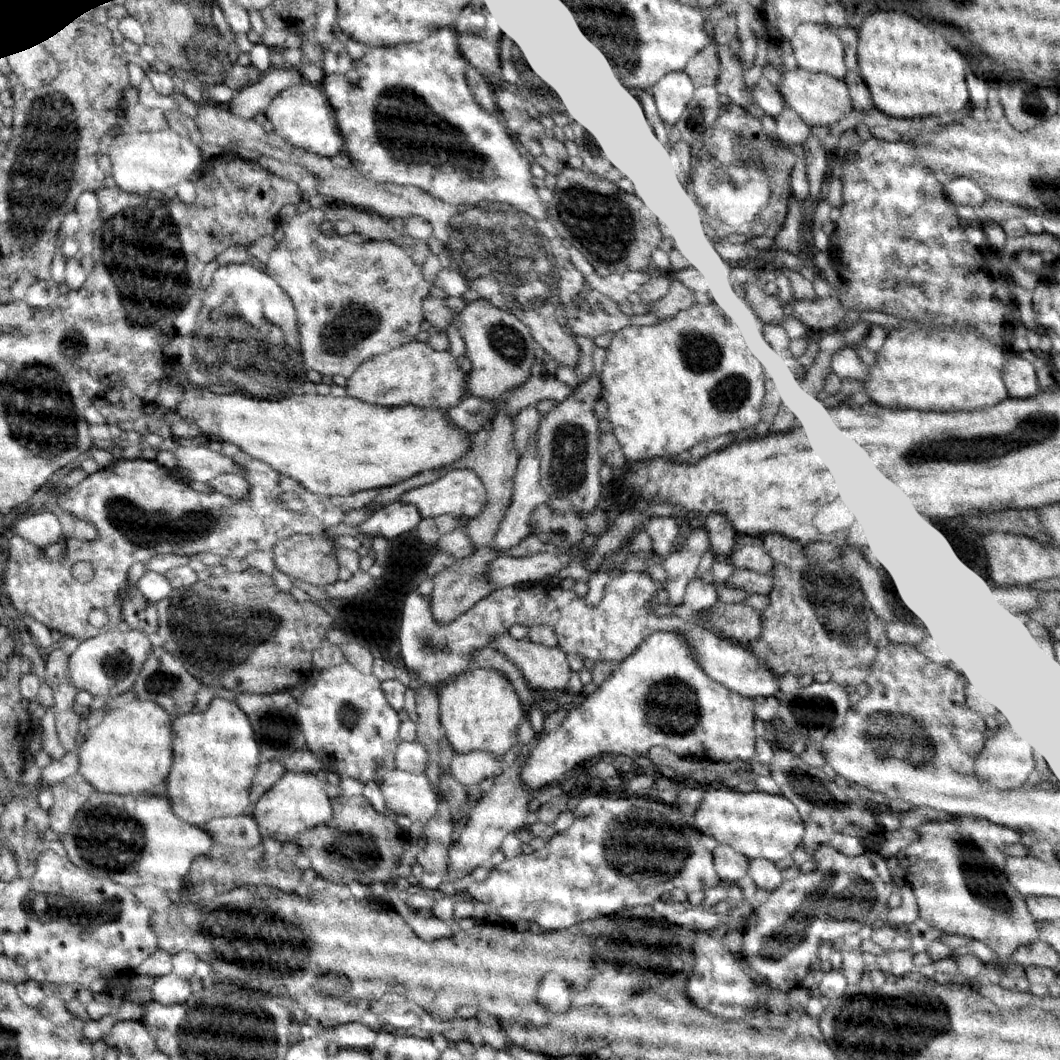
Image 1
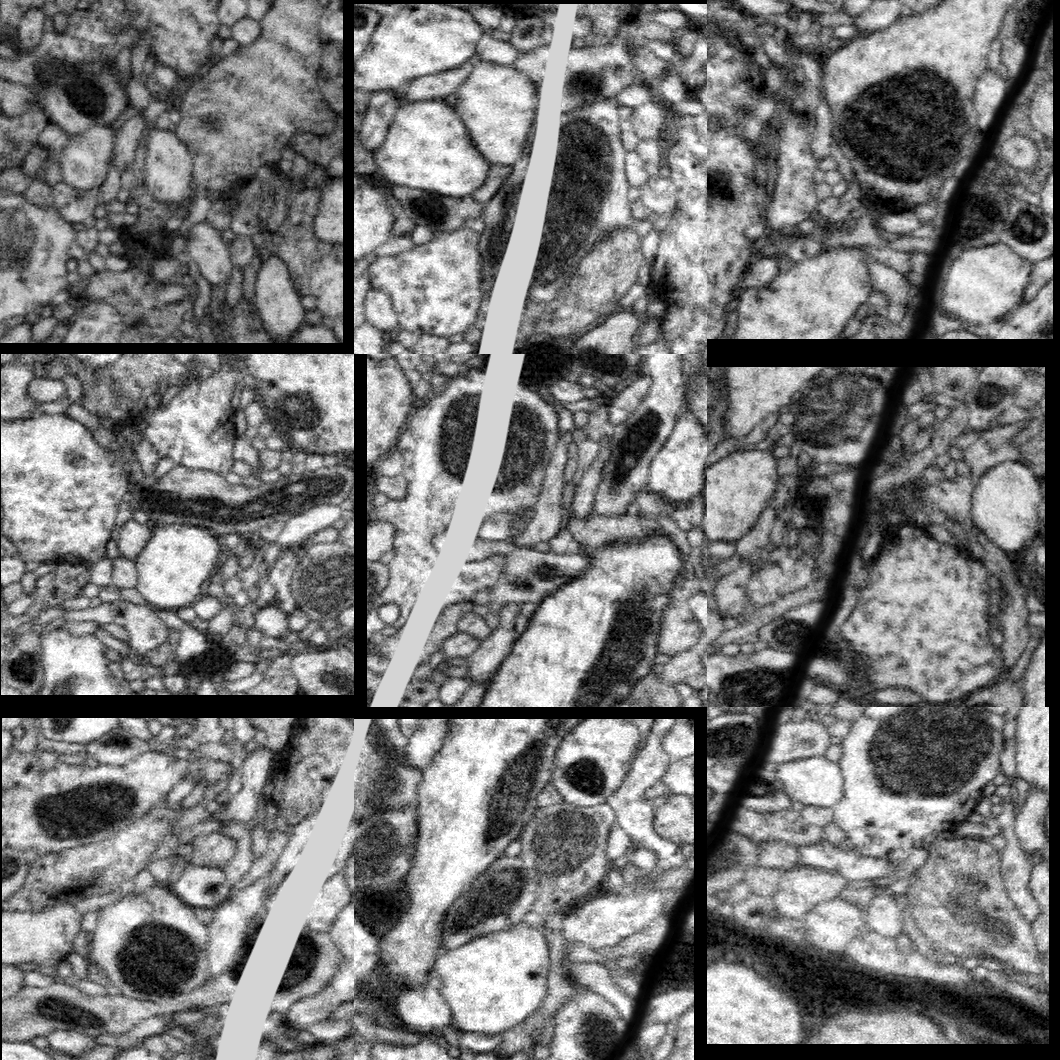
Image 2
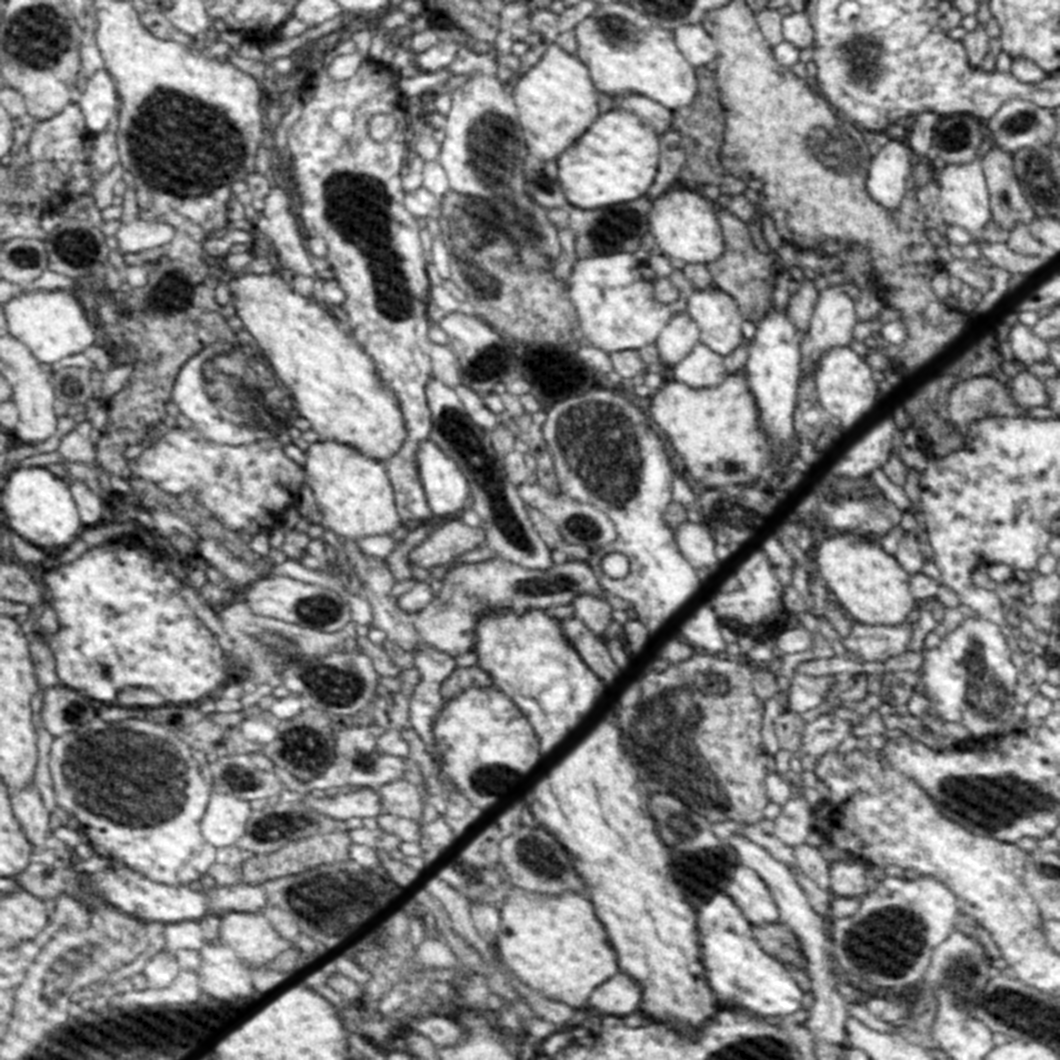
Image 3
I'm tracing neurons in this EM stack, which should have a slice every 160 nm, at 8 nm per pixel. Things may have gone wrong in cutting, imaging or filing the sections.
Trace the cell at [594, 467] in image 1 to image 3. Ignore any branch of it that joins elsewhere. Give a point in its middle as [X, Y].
[448, 623]

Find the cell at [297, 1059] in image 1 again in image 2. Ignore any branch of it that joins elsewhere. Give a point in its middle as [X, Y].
[168, 164]

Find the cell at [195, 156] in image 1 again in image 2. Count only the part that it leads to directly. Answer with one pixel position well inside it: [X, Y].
[985, 282]

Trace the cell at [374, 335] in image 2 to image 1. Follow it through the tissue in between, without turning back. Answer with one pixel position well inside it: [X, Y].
[477, 767]

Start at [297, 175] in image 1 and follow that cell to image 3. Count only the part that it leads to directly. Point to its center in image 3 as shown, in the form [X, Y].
[75, 447]

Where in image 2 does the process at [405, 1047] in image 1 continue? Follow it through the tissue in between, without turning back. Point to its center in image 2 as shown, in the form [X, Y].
[83, 163]

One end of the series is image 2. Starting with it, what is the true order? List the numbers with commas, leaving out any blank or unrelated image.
2, 3, 1

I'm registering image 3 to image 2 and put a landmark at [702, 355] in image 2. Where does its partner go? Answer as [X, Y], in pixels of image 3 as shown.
[400, 353]

